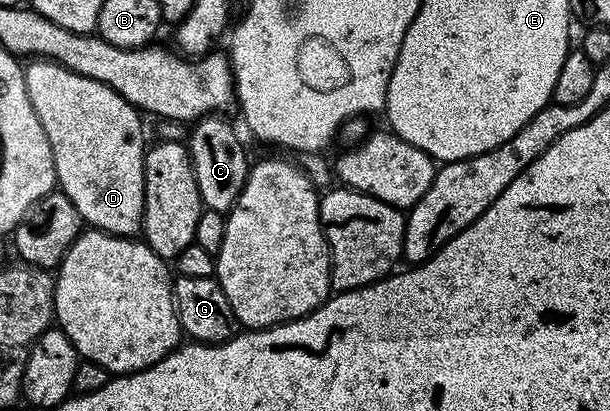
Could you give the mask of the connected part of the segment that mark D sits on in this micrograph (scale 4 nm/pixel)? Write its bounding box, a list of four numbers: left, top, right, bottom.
[24,58,146,238]

